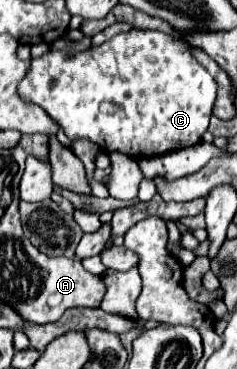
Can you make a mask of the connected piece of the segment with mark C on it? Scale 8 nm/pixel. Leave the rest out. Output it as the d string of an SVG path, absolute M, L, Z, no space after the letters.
M131 29L115 35L99 47L89 47L73 55L69 49L53 49L37 59L31 59L27 75L19 81L21 101L39 105L61 125L63 133L71 141L89 139L101 151L117 151L133 159L163 155L167 151L199 143L201 135L209 127L215 93L217 81L199 61L195 61L189 45L169 33L153 29Z

